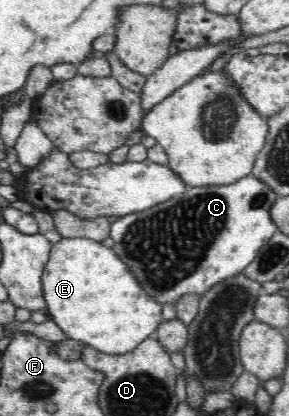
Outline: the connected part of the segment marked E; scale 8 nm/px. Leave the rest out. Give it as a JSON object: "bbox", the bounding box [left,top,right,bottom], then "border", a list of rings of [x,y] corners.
{"bbox":[41,238,163,354],"border":[[[62,238],[50,246],[50,260],[42,268],[41,287],[46,311],[50,319],[72,340],[106,354],[126,354],[133,350],[144,338],[153,338],[154,332],[163,322],[163,305],[151,300],[146,294],[140,294],[140,286],[132,280],[132,274],[116,262],[114,252],[108,246],[87,238]]]}

